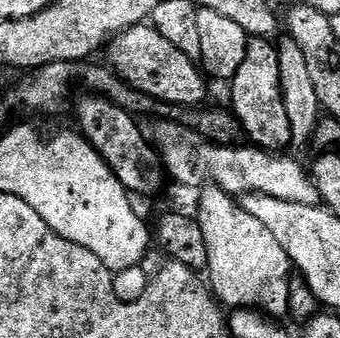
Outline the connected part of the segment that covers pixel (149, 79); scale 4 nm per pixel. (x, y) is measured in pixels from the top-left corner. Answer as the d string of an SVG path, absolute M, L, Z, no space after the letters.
M148 23L134 24L124 32L116 33L108 41L107 52L108 48L108 67L135 90L179 107L196 108L206 103L206 77L194 57L183 54L179 46L171 46L171 42L167 42L167 38L163 38L163 34L159 34Z

